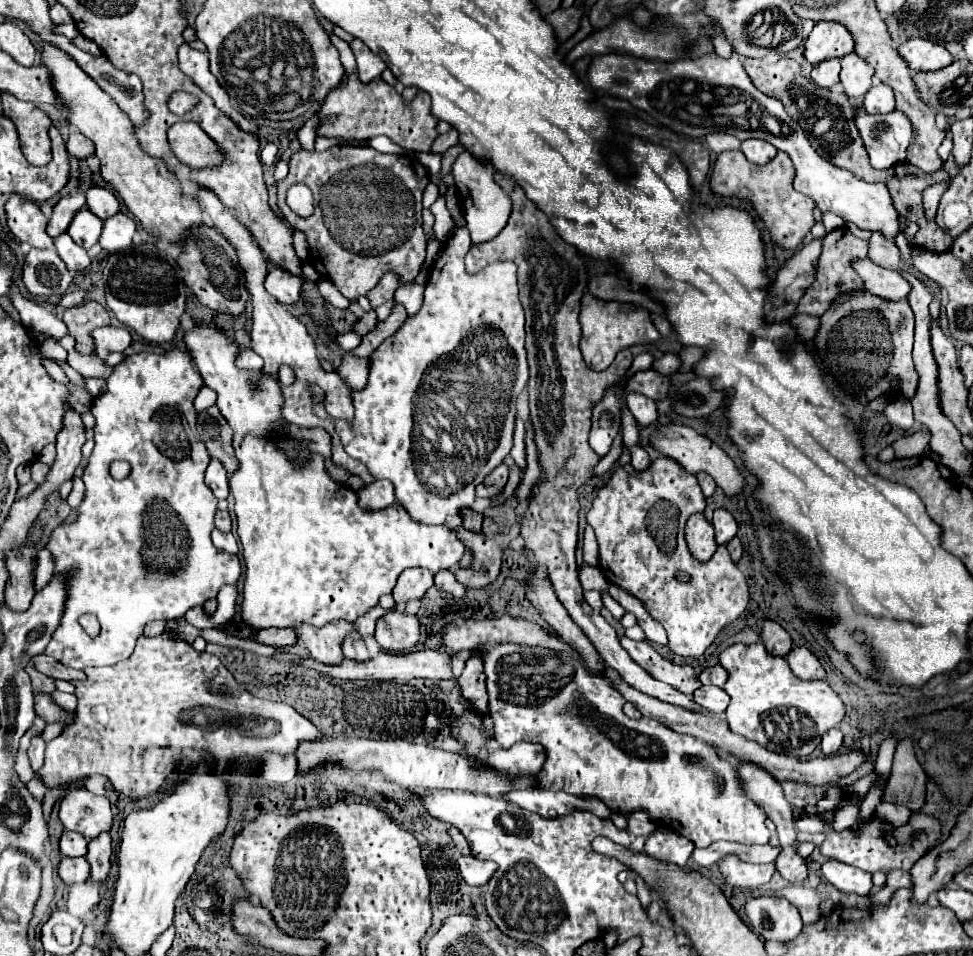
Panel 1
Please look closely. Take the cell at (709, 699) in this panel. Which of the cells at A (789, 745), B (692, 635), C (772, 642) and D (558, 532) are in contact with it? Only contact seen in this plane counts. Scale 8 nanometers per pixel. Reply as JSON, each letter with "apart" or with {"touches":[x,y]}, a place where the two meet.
{"A":{"touches":[728,698]},"B":"apart","C":"apart","D":{"touches":[696,703]}}

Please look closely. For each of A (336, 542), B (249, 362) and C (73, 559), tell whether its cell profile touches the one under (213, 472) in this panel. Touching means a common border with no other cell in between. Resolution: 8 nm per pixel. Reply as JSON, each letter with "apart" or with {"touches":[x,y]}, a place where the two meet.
{"A":{"touches":[228,487]},"B":"apart","C":{"touches":[207,484]}}

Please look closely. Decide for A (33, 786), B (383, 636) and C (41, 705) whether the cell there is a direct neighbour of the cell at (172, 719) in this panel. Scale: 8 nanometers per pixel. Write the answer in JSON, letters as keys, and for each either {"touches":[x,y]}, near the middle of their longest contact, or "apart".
{"A":{"touches":[42,781]},"B":"apart","C":{"touches":[72,721]}}

